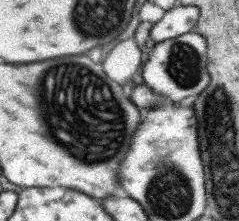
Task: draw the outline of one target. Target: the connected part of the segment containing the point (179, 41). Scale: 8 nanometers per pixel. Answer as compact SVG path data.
M190 31L182 34L182 36L158 42L146 53L150 57L144 62L142 68L144 82L162 97L170 98L174 102L180 102L188 96L198 96L210 84L210 73L207 69L206 38L198 32Z

